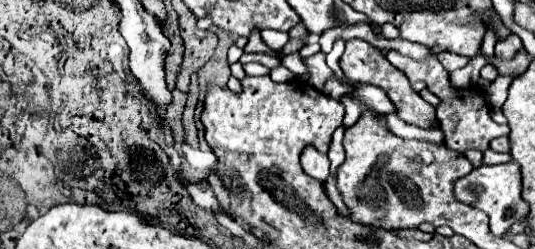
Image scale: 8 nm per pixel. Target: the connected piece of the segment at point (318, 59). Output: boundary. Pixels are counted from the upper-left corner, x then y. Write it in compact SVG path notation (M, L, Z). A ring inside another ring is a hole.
M317 52L309 58L303 58L305 66L307 66L307 72L309 72L309 84L317 90L323 90L327 78L333 78L333 70L327 66L325 62L325 54L323 52Z

